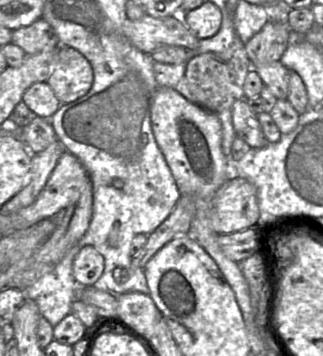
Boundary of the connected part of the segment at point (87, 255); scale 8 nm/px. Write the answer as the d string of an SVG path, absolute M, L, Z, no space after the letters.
M85 246L73 262L73 276L80 287L95 285L101 278L105 260L93 246Z

